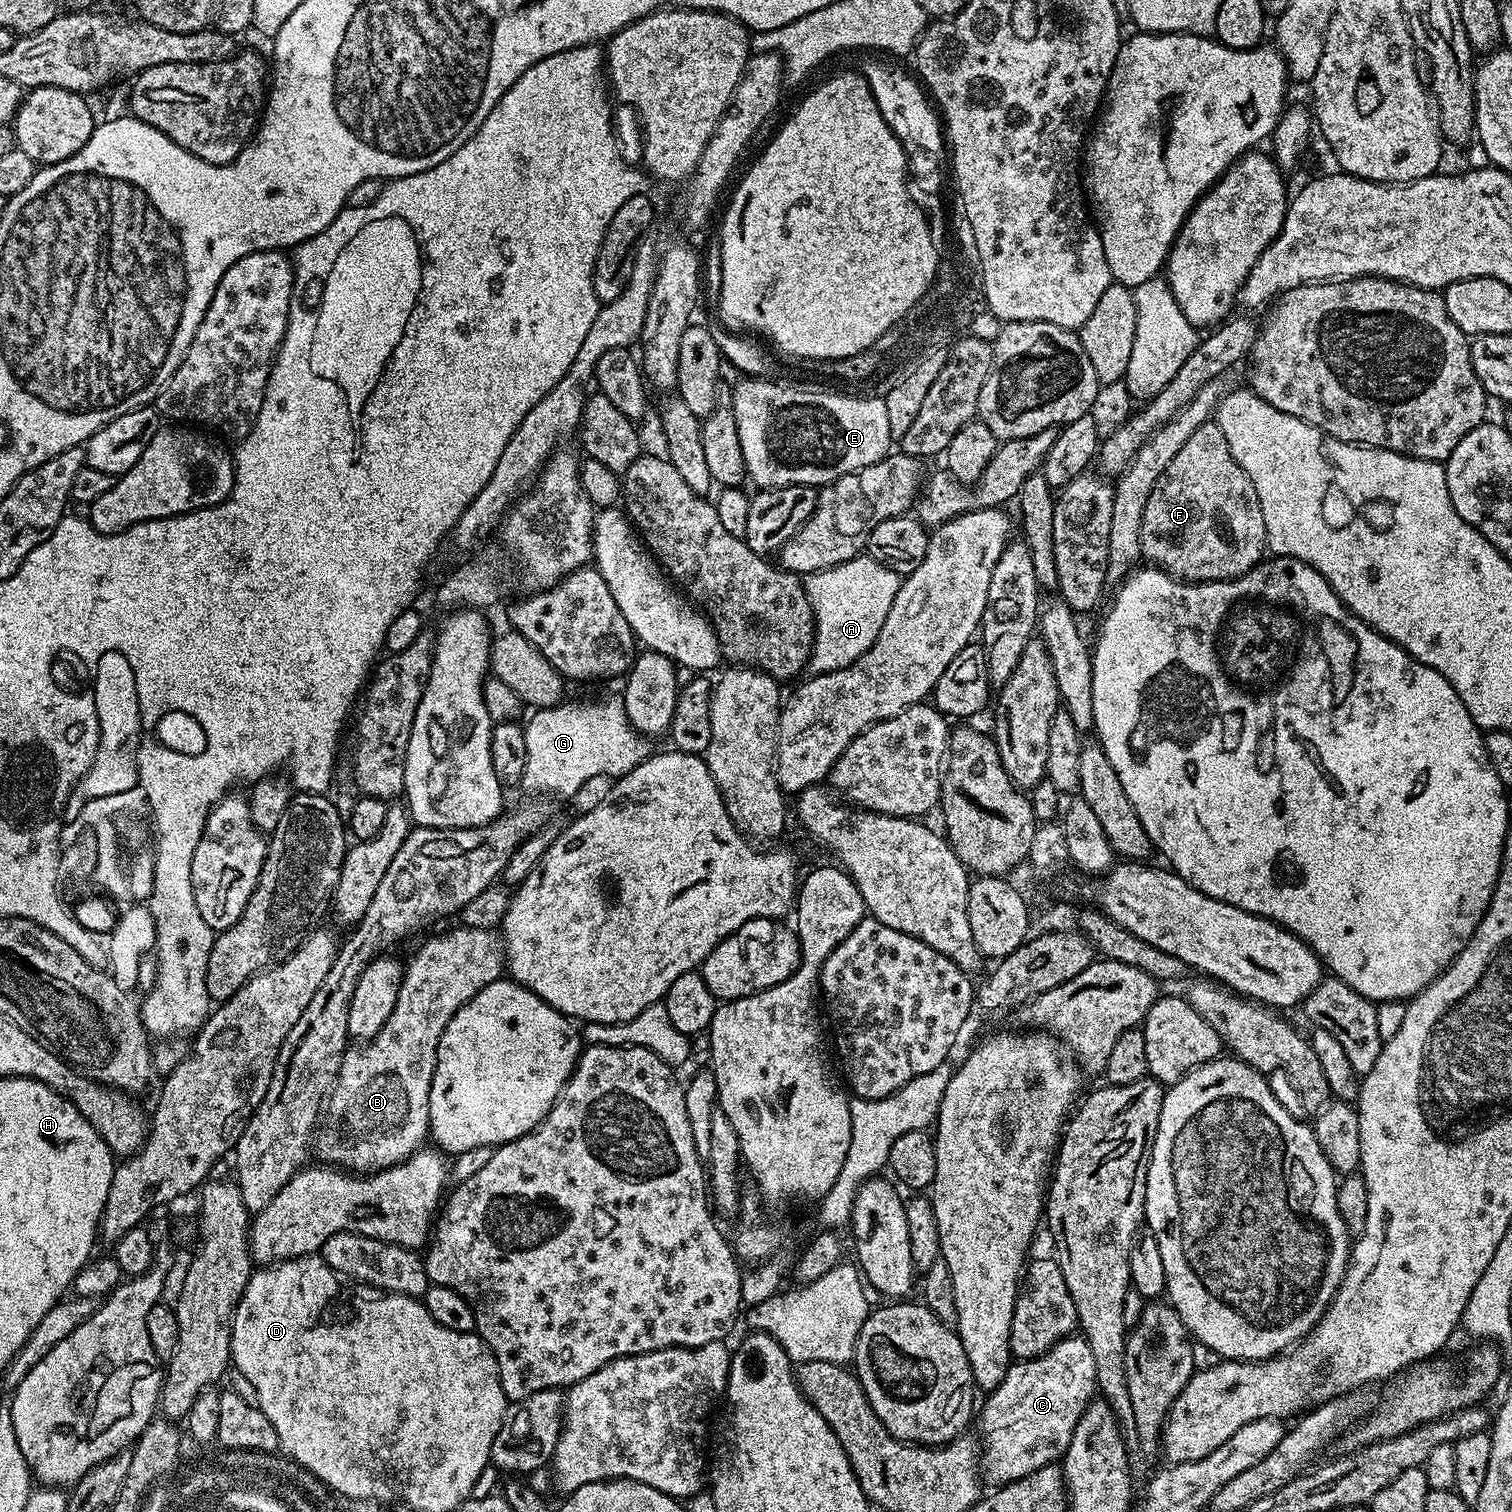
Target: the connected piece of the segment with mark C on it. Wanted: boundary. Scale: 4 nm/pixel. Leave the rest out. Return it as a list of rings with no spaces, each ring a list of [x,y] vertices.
[[[1073,1334],[1060,1340],[1051,1348],[1049,1352],[1044,1352],[1041,1356],[1035,1356],[1033,1360],[1021,1360],[1008,1365],[1006,1370],[1006,1378],[1002,1378],[1002,1382],[995,1390],[987,1393],[983,1397],[984,1405],[979,1405],[978,1420],[980,1416],[980,1432],[978,1431],[978,1439],[982,1449],[982,1472],[985,1477],[988,1476],[993,1480],[993,1485],[1003,1486],[1012,1484],[1016,1480],[1021,1480],[1024,1476],[1029,1476],[1034,1470],[1044,1468],[1048,1464],[1056,1464],[1063,1457],[1065,1450],[1070,1446],[1070,1438],[1074,1434],[1074,1426],[1078,1426],[1078,1418],[1082,1418],[1082,1414],[1086,1410],[1086,1406],[1091,1404],[1097,1395],[1096,1387],[1096,1367],[1094,1366],[1094,1354],[1090,1354],[1090,1346],[1084,1340],[1083,1335]]]

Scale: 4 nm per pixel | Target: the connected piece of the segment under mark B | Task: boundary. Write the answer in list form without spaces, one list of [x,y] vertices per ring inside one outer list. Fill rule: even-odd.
[[[456,926],[453,932],[444,932],[441,936],[434,936],[421,946],[420,950],[413,956],[412,961],[407,961],[402,978],[402,990],[398,990],[398,1002],[394,1006],[394,1014],[386,1018],[386,1026],[378,1030],[374,1039],[361,1043],[359,1046],[349,1047],[342,1058],[340,1073],[336,1075],[336,1083],[326,1100],[326,1111],[322,1116],[322,1123],[314,1136],[314,1152],[321,1156],[323,1163],[328,1166],[335,1166],[341,1170],[351,1170],[356,1174],[371,1174],[380,1171],[381,1168],[393,1168],[395,1164],[403,1164],[404,1160],[410,1158],[425,1147],[430,1136],[428,1123],[430,1122],[430,1086],[434,1078],[434,1066],[438,1054],[438,1042],[454,1014],[470,998],[474,998],[486,986],[490,986],[496,980],[501,979],[506,972],[506,945],[499,935],[492,930],[474,930]]]

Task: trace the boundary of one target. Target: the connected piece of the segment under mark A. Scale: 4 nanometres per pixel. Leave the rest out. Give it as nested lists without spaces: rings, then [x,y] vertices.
[[[861,554],[838,566],[813,572],[803,581],[804,592],[812,607],[816,637],[812,639],[810,668],[813,673],[833,672],[850,666],[878,638],[894,598],[898,598],[902,578],[894,570],[882,566],[873,556]]]

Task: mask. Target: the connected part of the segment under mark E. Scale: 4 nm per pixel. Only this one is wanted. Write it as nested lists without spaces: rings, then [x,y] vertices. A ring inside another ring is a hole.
[[[740,378],[736,384],[736,389],[732,392],[730,403],[734,410],[734,418],[738,422],[738,442],[742,442],[742,458],[746,458],[746,470],[748,480],[756,483],[757,489],[765,488],[785,488],[795,484],[807,484],[809,486],[827,486],[840,476],[845,476],[851,472],[857,472],[859,468],[870,466],[874,462],[884,459],[889,455],[890,446],[894,441],[890,434],[890,421],[886,415],[886,406],[879,395],[872,396],[869,400],[863,400],[860,396],[843,396],[840,392],[815,392],[812,388],[803,388],[800,384],[779,384],[773,378]]]

